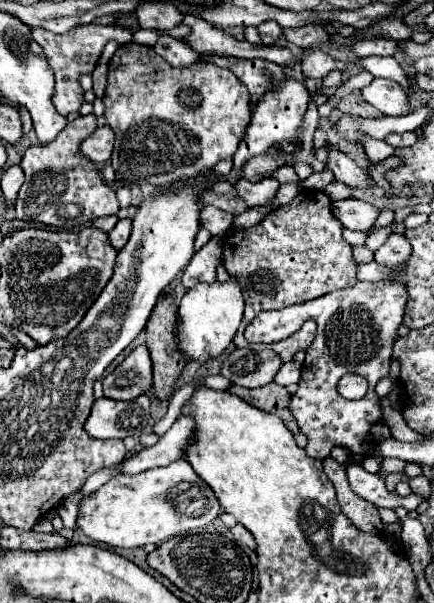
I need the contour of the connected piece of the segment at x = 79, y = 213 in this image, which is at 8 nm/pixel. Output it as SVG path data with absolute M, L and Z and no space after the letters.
M90 113L68 123L52 143L28 147L20 161L26 179L16 199L18 219L40 221L44 225L54 225L60 231L80 231L92 219L116 215L120 211L116 191L102 181L98 167L80 151L82 141L88 139L96 129L96 115Z

